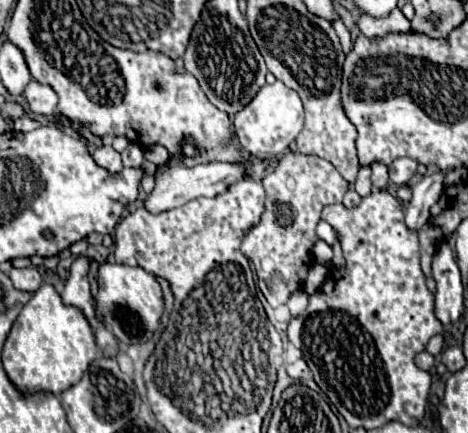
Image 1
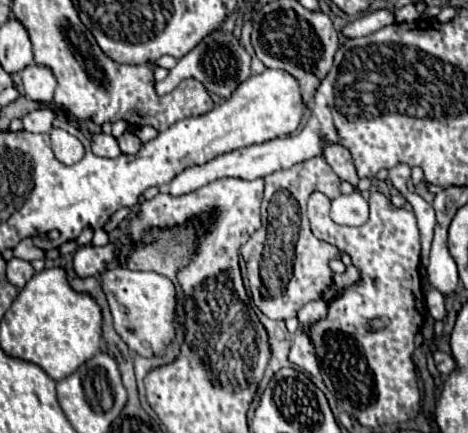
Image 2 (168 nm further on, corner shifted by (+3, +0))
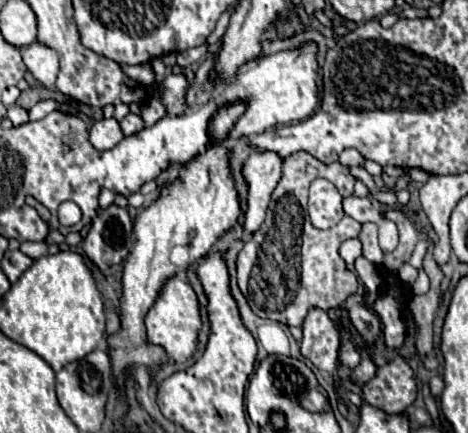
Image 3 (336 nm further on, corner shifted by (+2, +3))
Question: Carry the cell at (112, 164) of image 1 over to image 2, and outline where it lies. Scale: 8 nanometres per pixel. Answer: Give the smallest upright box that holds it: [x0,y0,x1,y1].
[92,135,120,159]

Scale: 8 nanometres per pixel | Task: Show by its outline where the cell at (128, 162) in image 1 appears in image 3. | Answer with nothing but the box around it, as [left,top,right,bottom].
[121,112,145,136]

